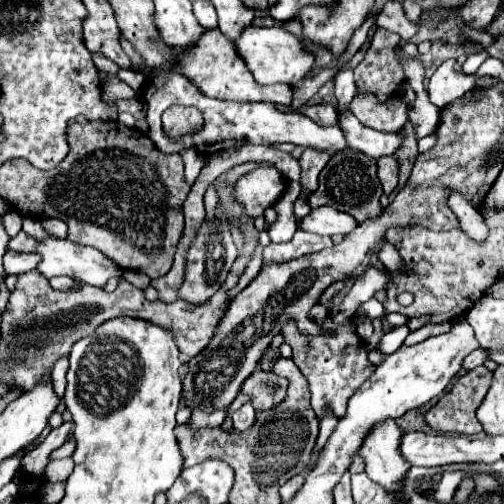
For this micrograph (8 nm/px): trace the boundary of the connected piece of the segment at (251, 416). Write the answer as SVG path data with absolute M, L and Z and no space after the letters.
M249 403L241 405L235 413L233 413L233 429L235 431L247 431L249 427L253 427L255 423L255 413L253 413L253 407Z

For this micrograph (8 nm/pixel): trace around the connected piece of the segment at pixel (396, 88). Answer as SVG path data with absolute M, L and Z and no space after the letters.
M379 27L373 35L371 47L365 53L365 59L355 69L355 83L361 91L371 91L381 97L391 97L401 91L401 83L405 81L403 69L395 59L397 33L391 33Z

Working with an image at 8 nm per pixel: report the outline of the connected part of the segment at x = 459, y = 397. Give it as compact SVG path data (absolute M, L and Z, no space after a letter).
M477 367L465 375L461 375L457 379L457 383L453 385L451 391L447 391L439 401L437 405L433 405L427 413L425 413L425 421L427 425L437 431L437 433L461 433L461 435L477 435L483 431L481 423L477 421L475 417L475 411L477 407L481 405L485 393L489 391L489 385L493 381L493 371L489 371L487 367Z

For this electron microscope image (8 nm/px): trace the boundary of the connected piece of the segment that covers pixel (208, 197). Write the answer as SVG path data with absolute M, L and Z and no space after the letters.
M209 187L205 193L205 211L208 219L214 218L215 209L217 209L217 193L213 187Z

